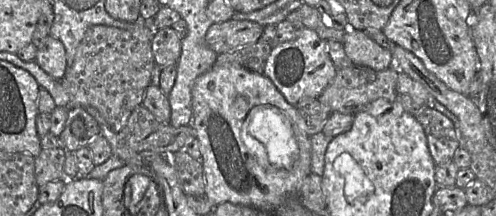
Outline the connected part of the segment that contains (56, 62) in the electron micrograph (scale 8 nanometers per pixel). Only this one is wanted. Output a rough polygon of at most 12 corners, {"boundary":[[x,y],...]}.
{"boundary":[[48,35],[37,46],[35,62],[61,80],[66,71],[63,43]]}

